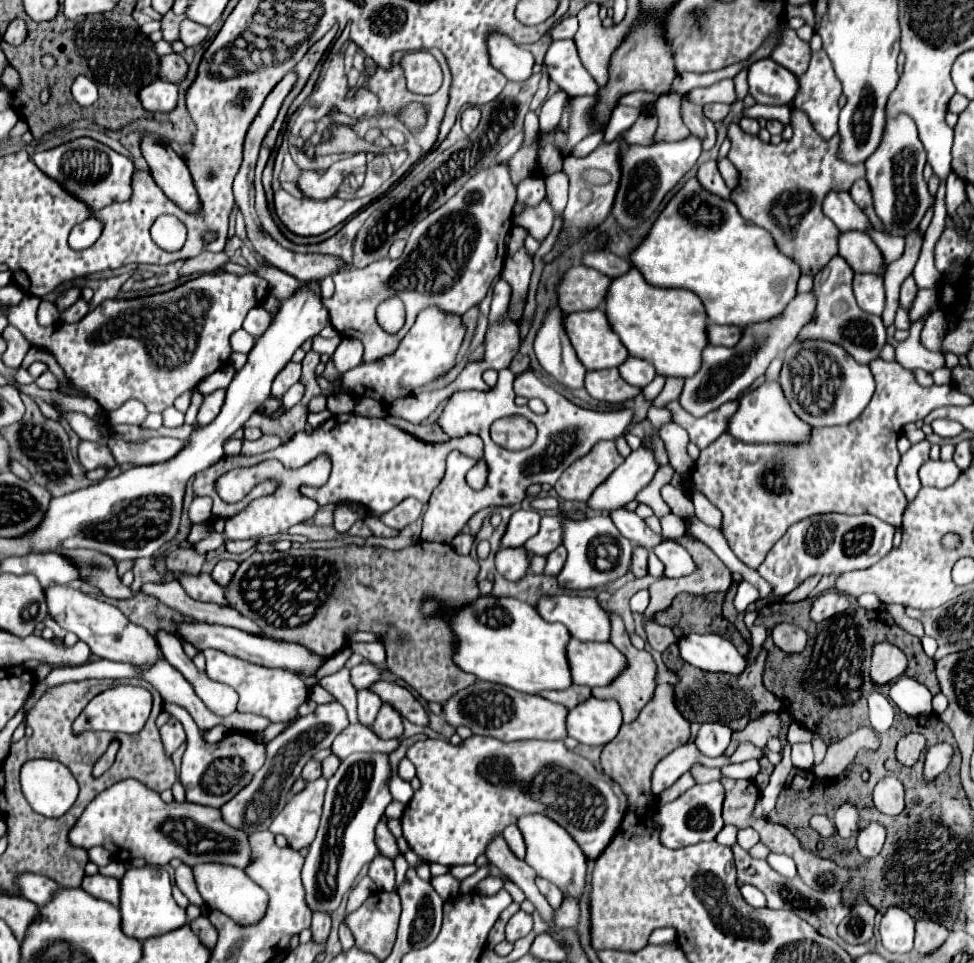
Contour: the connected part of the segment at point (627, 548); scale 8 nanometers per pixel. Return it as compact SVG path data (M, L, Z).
M595 516L581 522L565 522L563 544L569 552L565 568L557 576L559 584L571 590L587 590L601 588L617 578L621 578L631 568L631 552L633 544L621 536L609 516Z

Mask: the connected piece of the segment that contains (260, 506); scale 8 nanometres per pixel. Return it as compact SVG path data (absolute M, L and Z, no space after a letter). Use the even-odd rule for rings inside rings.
M265 460L261 462L261 466L255 466L251 470L247 470L247 474L251 474L253 480L263 480L263 478L275 478L279 482L279 488L275 494L271 496L263 496L253 500L243 512L239 512L237 516L229 518L225 524L225 534L217 534L211 532L207 538L203 538L201 542L195 544L195 550L201 554L207 554L211 550L217 550L223 544L223 538L231 538L231 540L245 540L245 538L253 538L253 536L273 536L273 534L281 534L285 530L289 530L295 524L301 524L309 518L313 518L313 514L317 512L317 502L305 498L297 486L289 486L289 470L279 464L277 460Z

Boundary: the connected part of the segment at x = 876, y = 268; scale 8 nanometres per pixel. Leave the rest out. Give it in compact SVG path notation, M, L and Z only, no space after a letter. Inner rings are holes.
M841 232L839 256L847 260L853 272L873 272L883 276L883 256L865 232Z

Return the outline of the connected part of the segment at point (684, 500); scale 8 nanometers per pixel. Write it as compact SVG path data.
M667 484L667 486L661 488L661 496L663 496L663 500L667 502L667 506L671 508L671 512L677 514L679 518L691 520L691 518L695 516L693 502L691 502L691 498L687 498L687 496L683 494L683 490L673 488L671 484Z

